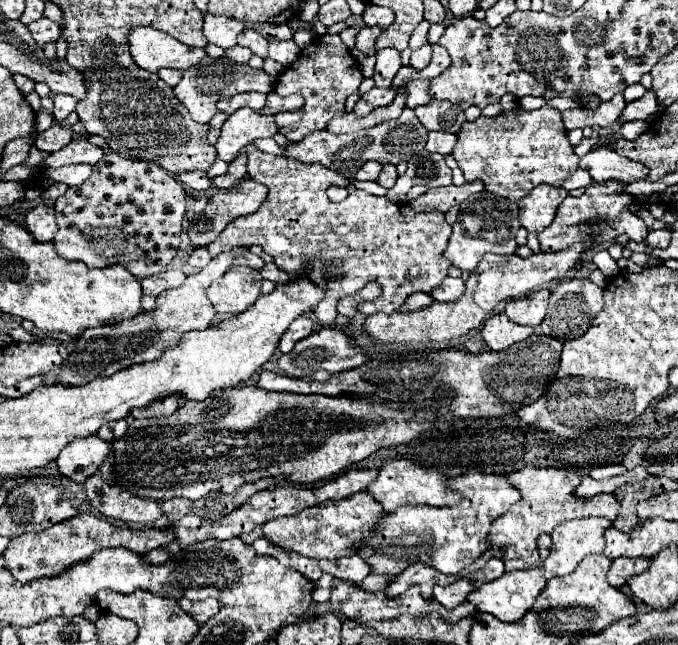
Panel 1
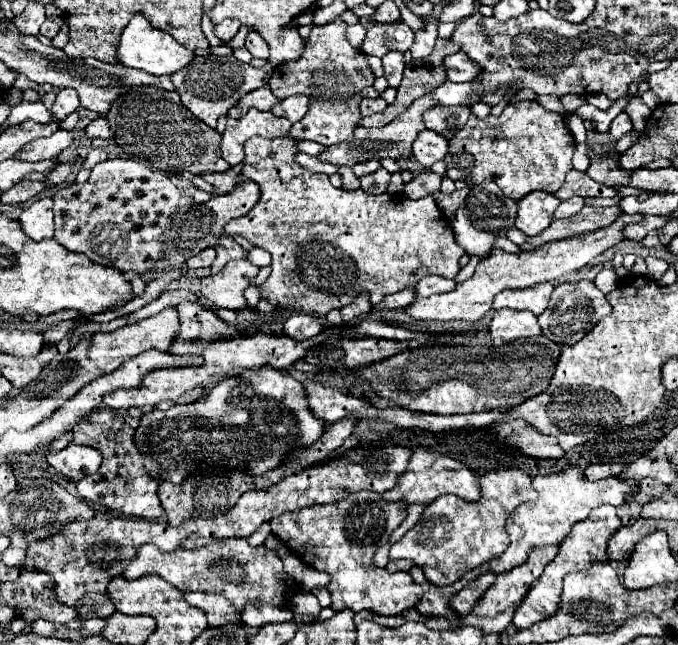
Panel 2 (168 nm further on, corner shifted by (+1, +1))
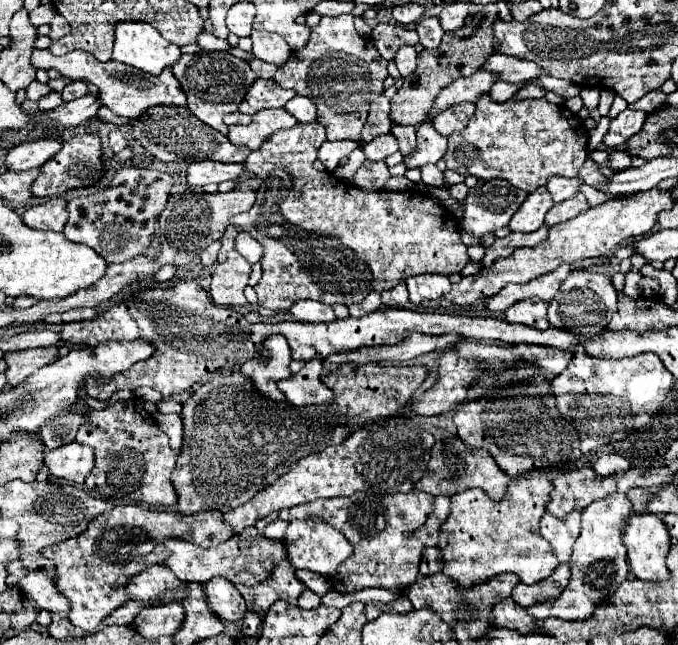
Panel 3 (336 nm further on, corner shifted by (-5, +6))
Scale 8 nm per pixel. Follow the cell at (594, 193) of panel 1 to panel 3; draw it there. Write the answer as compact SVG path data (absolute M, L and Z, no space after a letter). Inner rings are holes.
M579 192L577 196L569 198L569 200L565 200L565 202L555 204L555 206L547 212L545 224L547 224L547 226L555 226L555 224L559 224L559 222L565 222L565 220L569 220L569 218L585 212L587 208L589 208L589 202L587 202L587 198Z

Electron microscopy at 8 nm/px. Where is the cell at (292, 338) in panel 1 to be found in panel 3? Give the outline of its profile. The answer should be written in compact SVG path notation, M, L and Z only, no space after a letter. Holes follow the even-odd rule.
M313 300L295 302L289 312L293 314L295 320L307 322L307 324L321 324L321 322L333 322L333 320L337 320L331 306L321 304L321 302L313 302Z

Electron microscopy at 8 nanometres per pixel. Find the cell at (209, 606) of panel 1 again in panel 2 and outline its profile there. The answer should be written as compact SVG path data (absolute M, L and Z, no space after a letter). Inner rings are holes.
M185 593L187 603L199 607L209 621L209 627L223 627L229 621L235 621L235 609L223 593Z

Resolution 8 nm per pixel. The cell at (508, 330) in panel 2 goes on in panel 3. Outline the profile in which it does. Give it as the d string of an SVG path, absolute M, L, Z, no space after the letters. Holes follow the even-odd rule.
M539 298L521 300L521 302L515 302L515 306L511 306L505 312L505 320L511 324L525 324L537 330L545 330L551 326L547 320L547 306L549 304Z

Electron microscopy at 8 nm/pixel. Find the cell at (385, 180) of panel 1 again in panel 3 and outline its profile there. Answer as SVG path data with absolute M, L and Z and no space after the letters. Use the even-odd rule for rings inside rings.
M363 162L353 178L353 186L363 190L383 190L389 178L391 174L385 162Z

